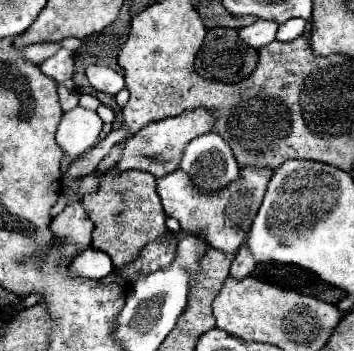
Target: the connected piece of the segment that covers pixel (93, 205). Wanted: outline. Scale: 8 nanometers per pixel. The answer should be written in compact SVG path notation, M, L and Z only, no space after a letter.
M124 172L124 176L108 176L108 180L100 184L100 192L96 192L96 196L84 196L82 206L94 222L92 248L106 252L116 268L124 268L126 264L134 262L148 242L170 236L170 230L166 228L168 216L156 192L156 178L148 172Z

